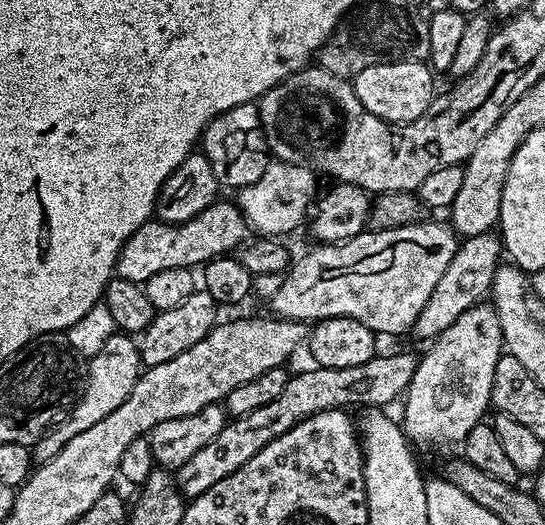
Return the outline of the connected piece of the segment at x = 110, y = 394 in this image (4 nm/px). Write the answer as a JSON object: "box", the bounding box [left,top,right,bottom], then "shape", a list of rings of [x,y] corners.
{"box":[34,332,142,463],"shape":[[[115,332],[110,336],[106,344],[102,345],[102,350],[89,357],[87,363],[87,383],[79,396],[79,401],[67,411],[63,420],[57,421],[35,444],[34,458],[37,463],[48,462],[54,456],[58,456],[58,452],[62,452],[65,444],[74,440],[74,436],[78,436],[78,432],[86,432],[90,424],[98,424],[98,420],[110,416],[110,412],[114,412],[114,408],[118,408],[118,404],[122,404],[122,400],[130,396],[134,384],[142,373],[137,339],[123,332]]]}

